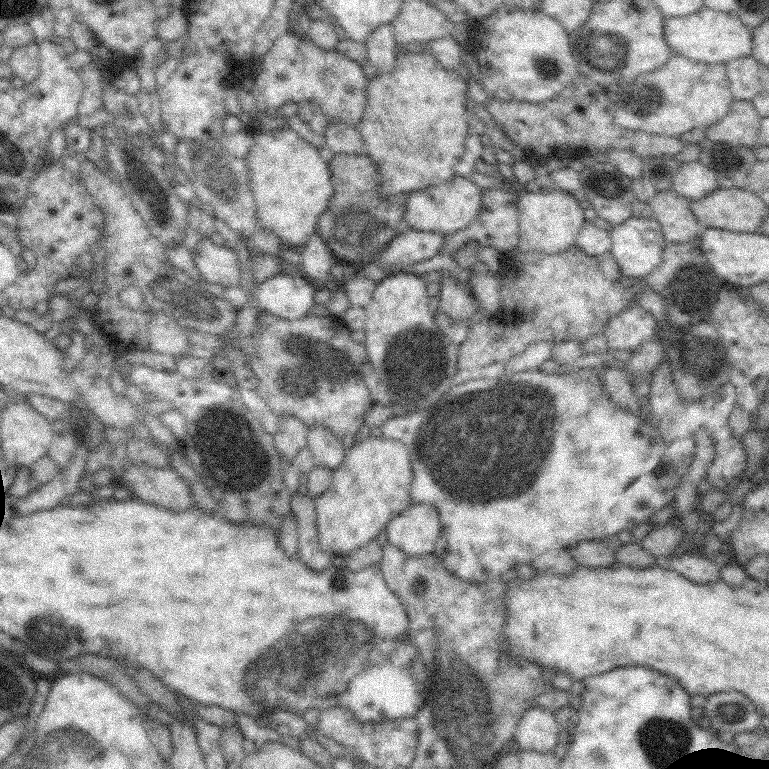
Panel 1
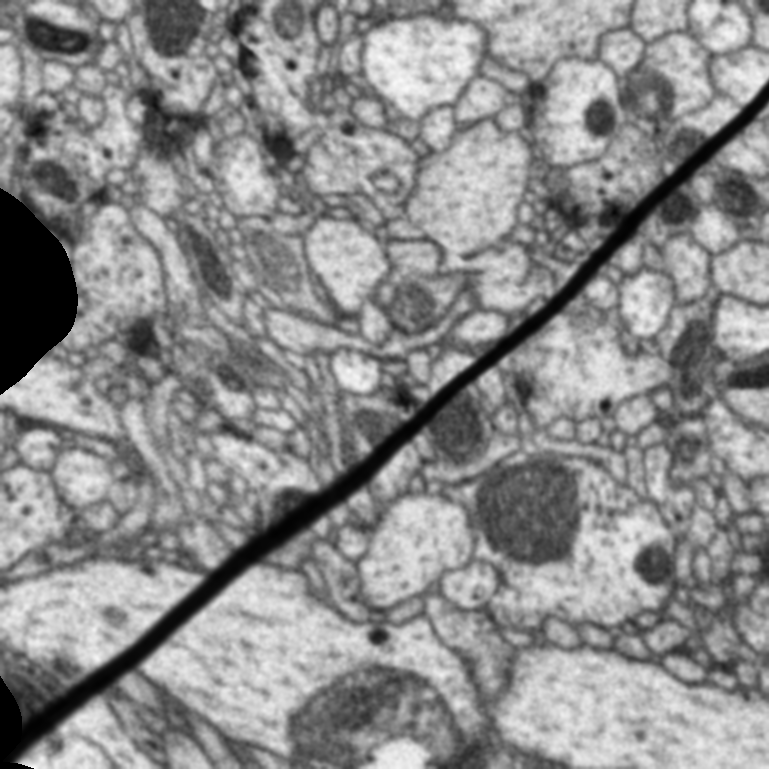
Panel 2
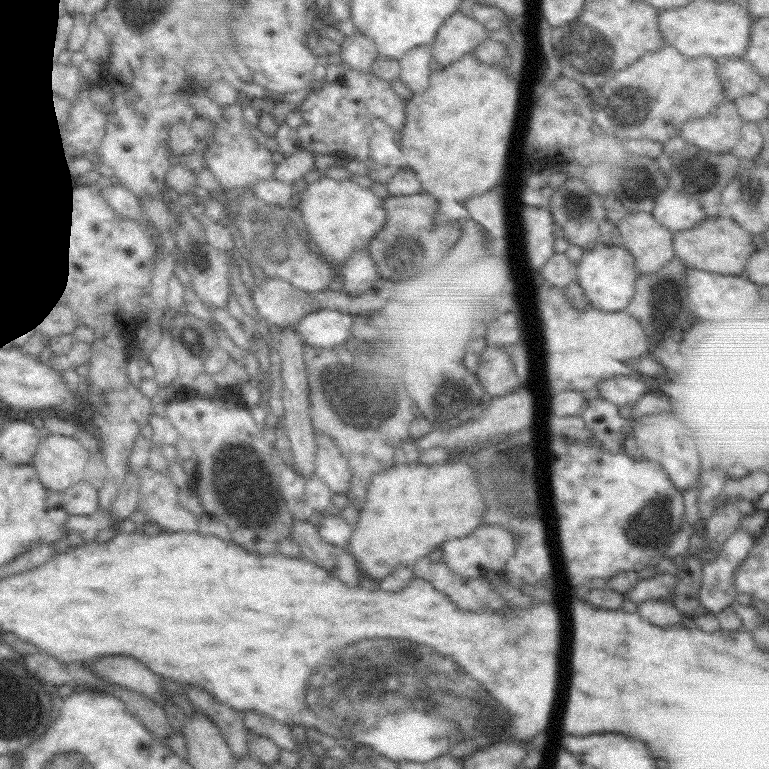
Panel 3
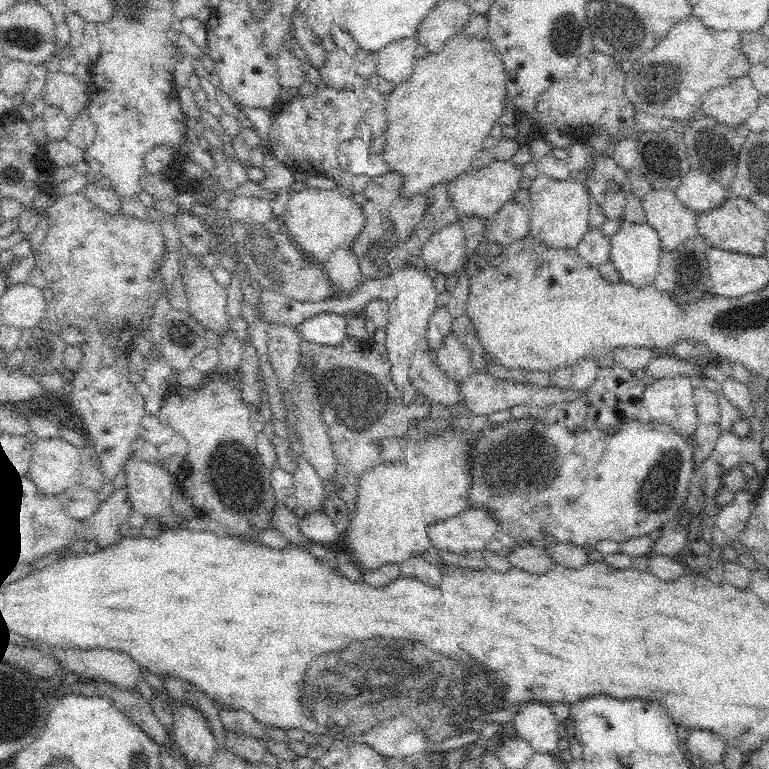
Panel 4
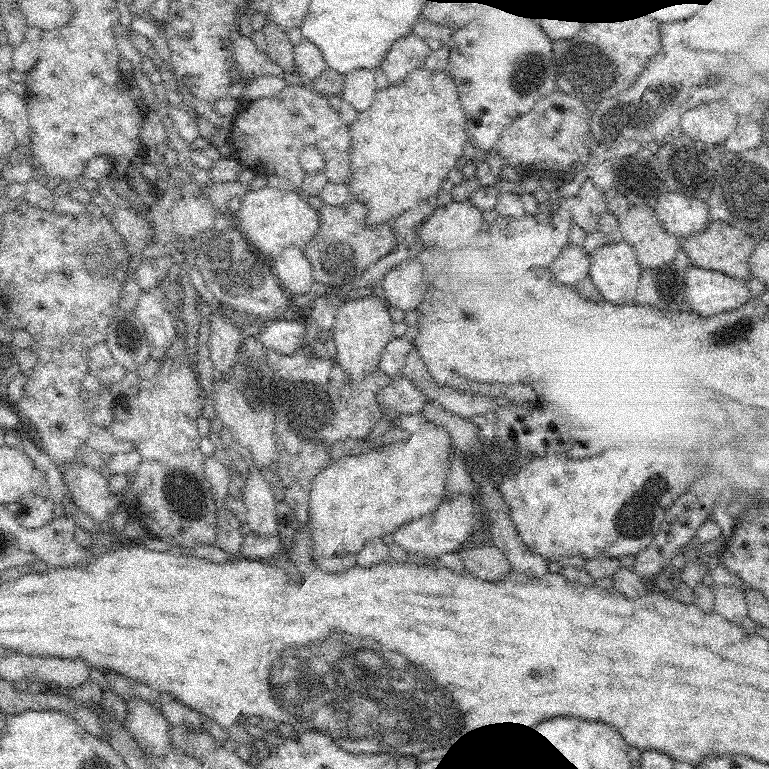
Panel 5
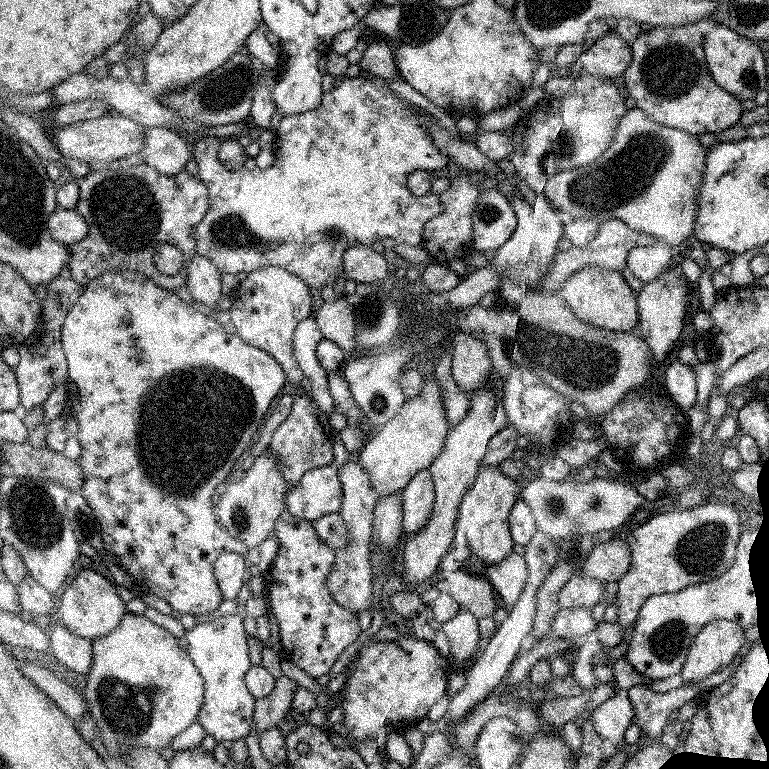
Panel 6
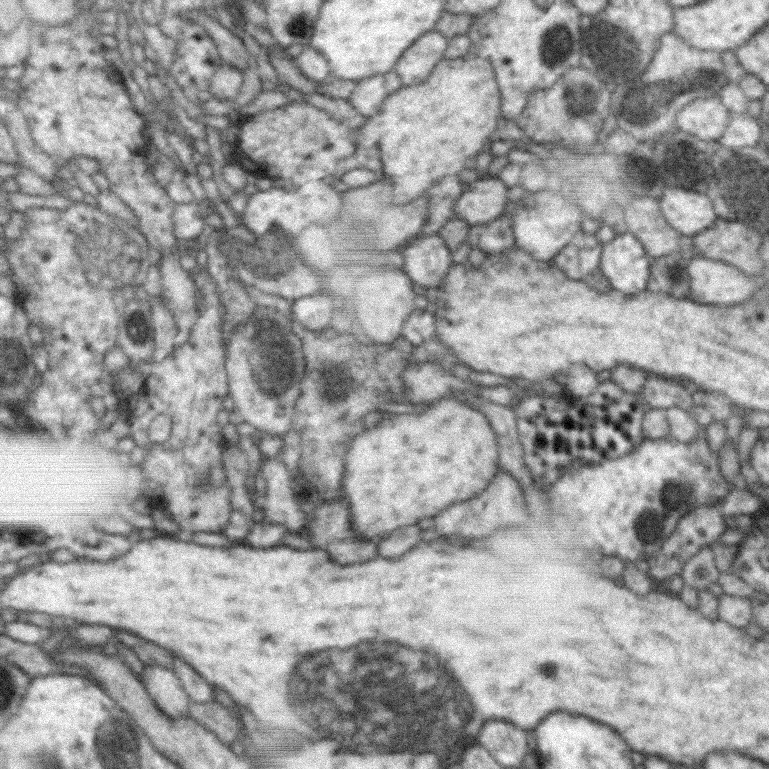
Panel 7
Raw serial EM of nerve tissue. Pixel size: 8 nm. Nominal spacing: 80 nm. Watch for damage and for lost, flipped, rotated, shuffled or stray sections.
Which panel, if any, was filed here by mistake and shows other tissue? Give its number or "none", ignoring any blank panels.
6

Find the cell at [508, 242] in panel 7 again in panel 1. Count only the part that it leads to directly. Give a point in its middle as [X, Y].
[498, 227]

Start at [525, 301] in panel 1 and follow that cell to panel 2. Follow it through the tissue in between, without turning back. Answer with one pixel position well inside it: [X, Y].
[569, 364]

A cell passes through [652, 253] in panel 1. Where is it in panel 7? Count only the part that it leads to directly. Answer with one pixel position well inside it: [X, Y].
[625, 260]

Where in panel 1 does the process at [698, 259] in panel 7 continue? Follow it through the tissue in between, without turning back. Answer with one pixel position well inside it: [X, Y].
[742, 258]

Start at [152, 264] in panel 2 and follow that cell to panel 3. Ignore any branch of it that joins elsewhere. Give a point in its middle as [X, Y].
[104, 261]

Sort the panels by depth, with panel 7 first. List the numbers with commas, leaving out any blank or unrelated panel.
7, 5, 4, 3, 2, 1

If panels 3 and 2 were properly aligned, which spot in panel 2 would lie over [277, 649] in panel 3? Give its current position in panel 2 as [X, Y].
[275, 673]

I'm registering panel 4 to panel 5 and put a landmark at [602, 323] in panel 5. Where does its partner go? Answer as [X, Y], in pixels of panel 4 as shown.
[625, 301]

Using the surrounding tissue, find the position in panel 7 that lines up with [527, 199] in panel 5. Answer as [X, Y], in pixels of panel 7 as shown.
[548, 177]

